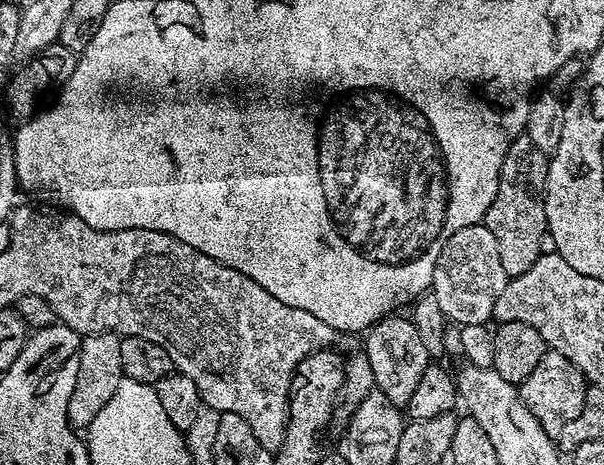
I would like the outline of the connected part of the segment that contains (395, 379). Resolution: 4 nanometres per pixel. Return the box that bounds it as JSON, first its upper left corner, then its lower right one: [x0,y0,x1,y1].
[364,316,432,408]

